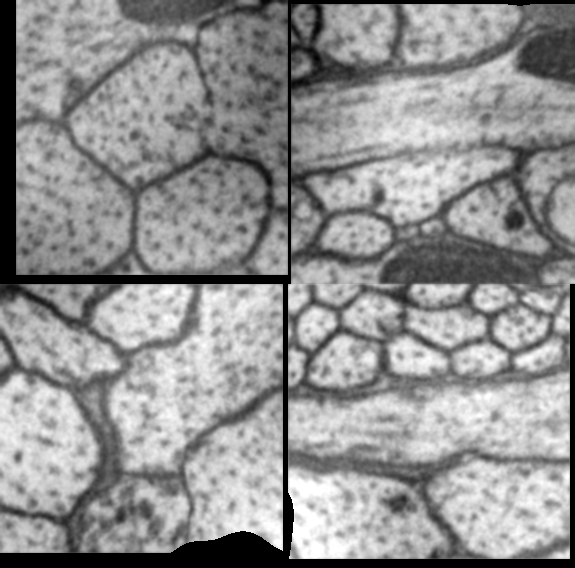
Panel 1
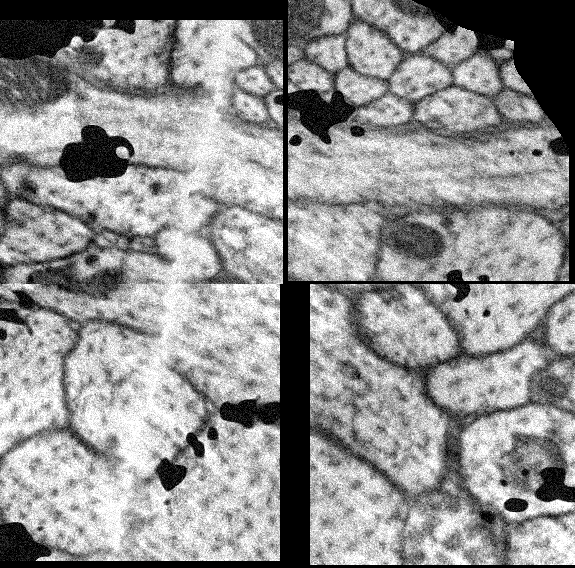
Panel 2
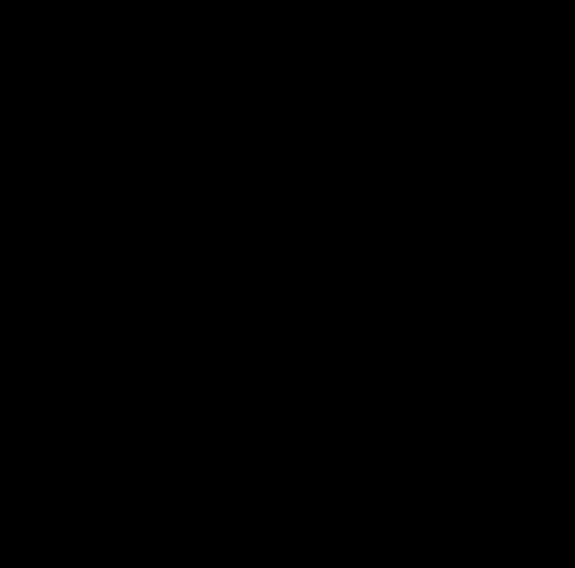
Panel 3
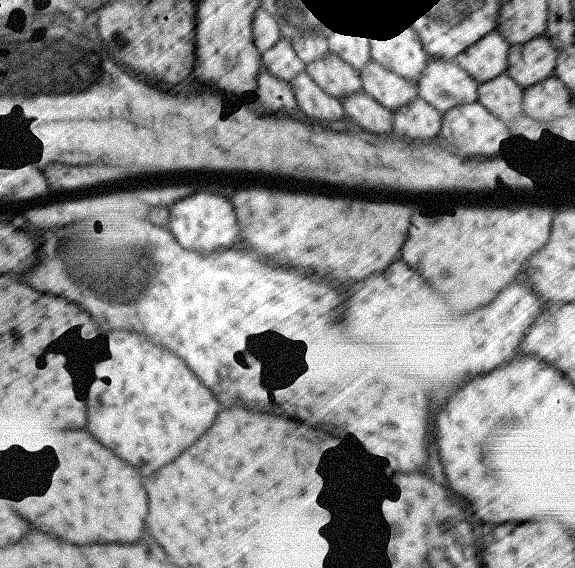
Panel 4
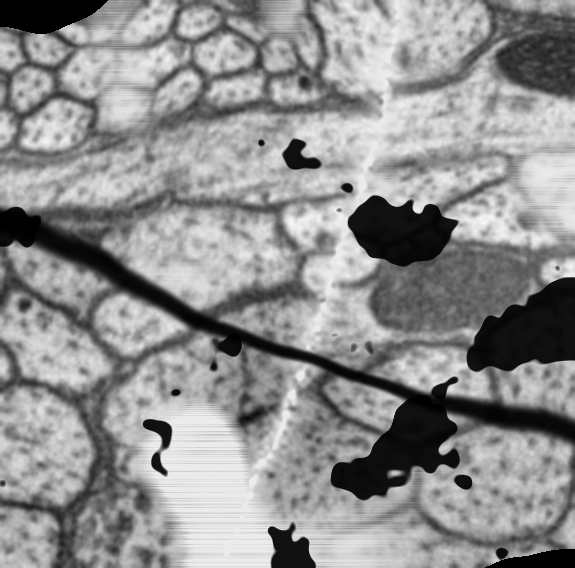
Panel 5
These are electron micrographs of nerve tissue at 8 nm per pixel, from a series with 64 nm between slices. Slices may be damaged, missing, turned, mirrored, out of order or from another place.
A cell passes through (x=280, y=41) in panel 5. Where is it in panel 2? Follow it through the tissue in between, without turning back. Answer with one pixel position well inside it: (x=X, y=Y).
(x=255, y=81)

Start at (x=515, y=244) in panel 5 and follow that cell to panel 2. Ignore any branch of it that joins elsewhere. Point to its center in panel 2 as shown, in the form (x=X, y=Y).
(x=39, y=234)

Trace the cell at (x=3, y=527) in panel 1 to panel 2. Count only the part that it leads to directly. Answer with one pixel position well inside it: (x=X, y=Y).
(x=553, y=557)

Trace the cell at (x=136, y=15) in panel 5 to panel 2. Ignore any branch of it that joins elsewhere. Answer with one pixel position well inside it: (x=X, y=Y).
(x=369, y=53)

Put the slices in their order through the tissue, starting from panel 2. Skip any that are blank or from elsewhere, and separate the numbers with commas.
2, 4, 1, 5

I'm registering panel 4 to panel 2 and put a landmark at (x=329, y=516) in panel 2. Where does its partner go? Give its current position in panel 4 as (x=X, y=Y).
(x=301, y=491)

